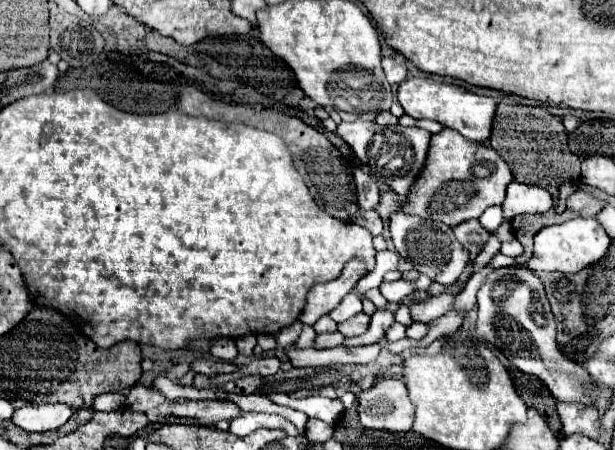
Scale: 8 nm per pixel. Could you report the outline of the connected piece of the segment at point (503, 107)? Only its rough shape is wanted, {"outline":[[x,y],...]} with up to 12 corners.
{"outline":[[498,100],[490,146],[554,202],[580,178],[558,116]]}

